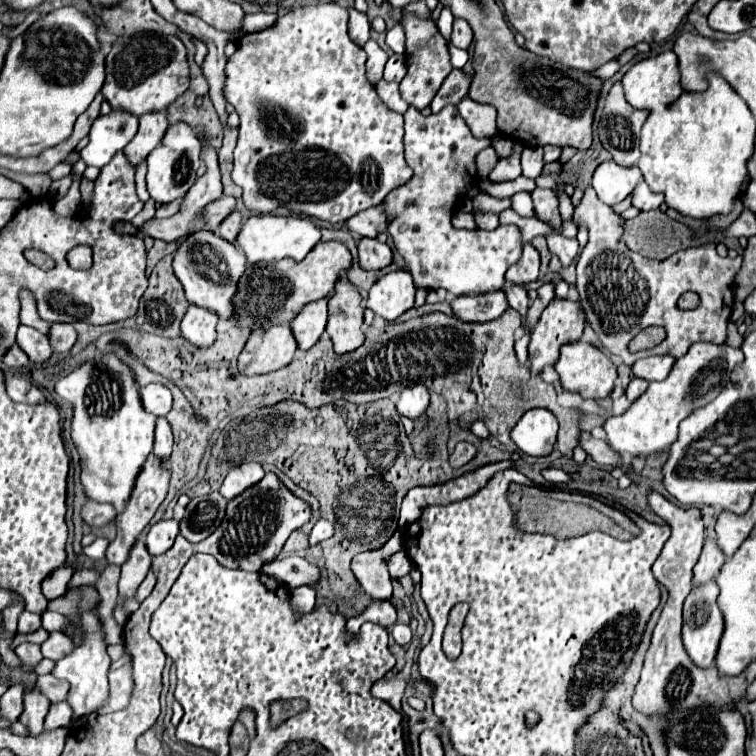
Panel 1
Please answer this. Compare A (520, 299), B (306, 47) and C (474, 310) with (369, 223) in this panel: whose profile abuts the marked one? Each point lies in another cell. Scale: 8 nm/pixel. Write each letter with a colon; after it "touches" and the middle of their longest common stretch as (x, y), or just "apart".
A: apart
B: touches (361, 211)
C: apart

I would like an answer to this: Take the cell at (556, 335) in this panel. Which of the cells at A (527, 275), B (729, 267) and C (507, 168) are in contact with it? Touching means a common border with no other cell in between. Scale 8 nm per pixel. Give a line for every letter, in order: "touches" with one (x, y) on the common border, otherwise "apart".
A: apart
B: touches (581, 311)
C: apart

